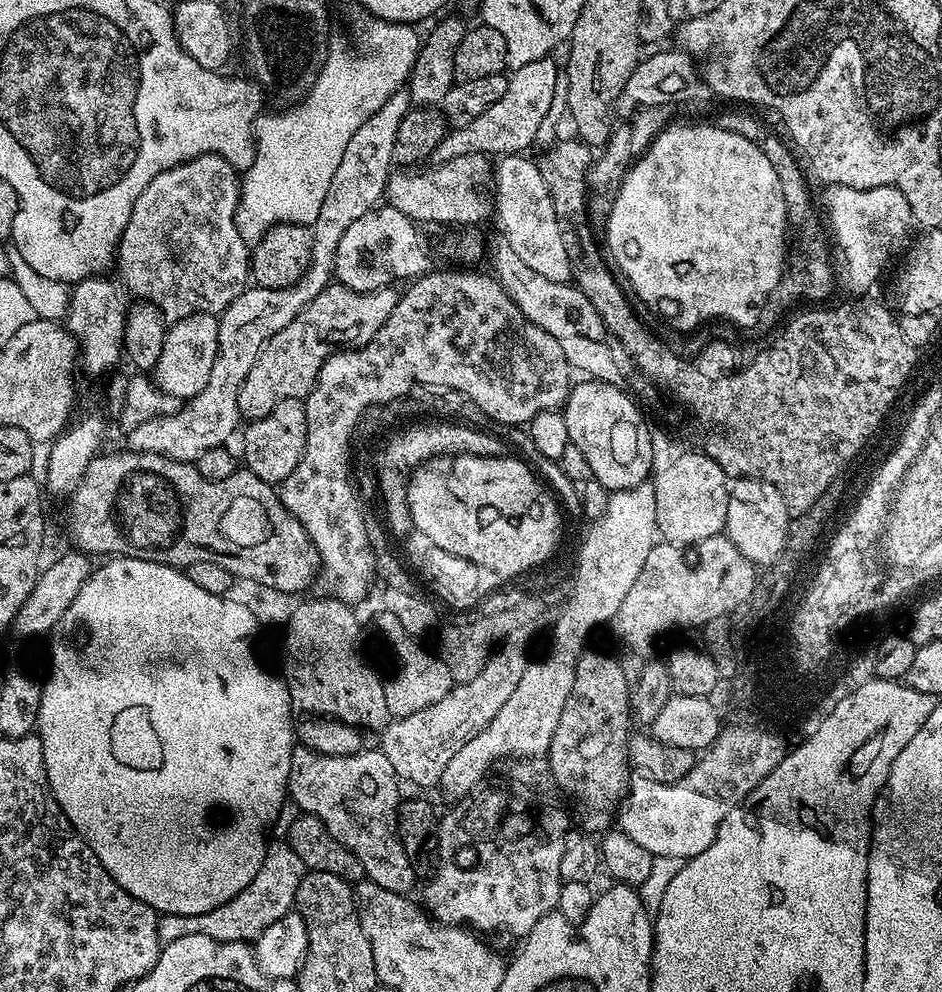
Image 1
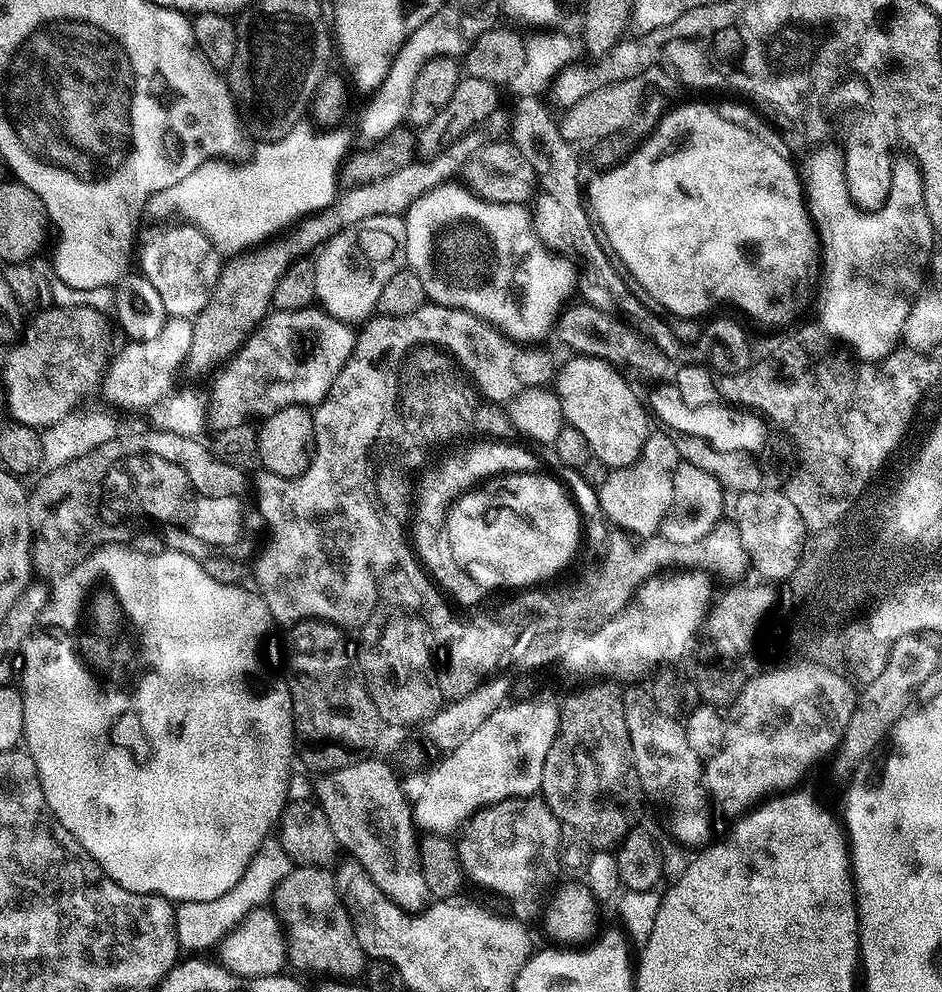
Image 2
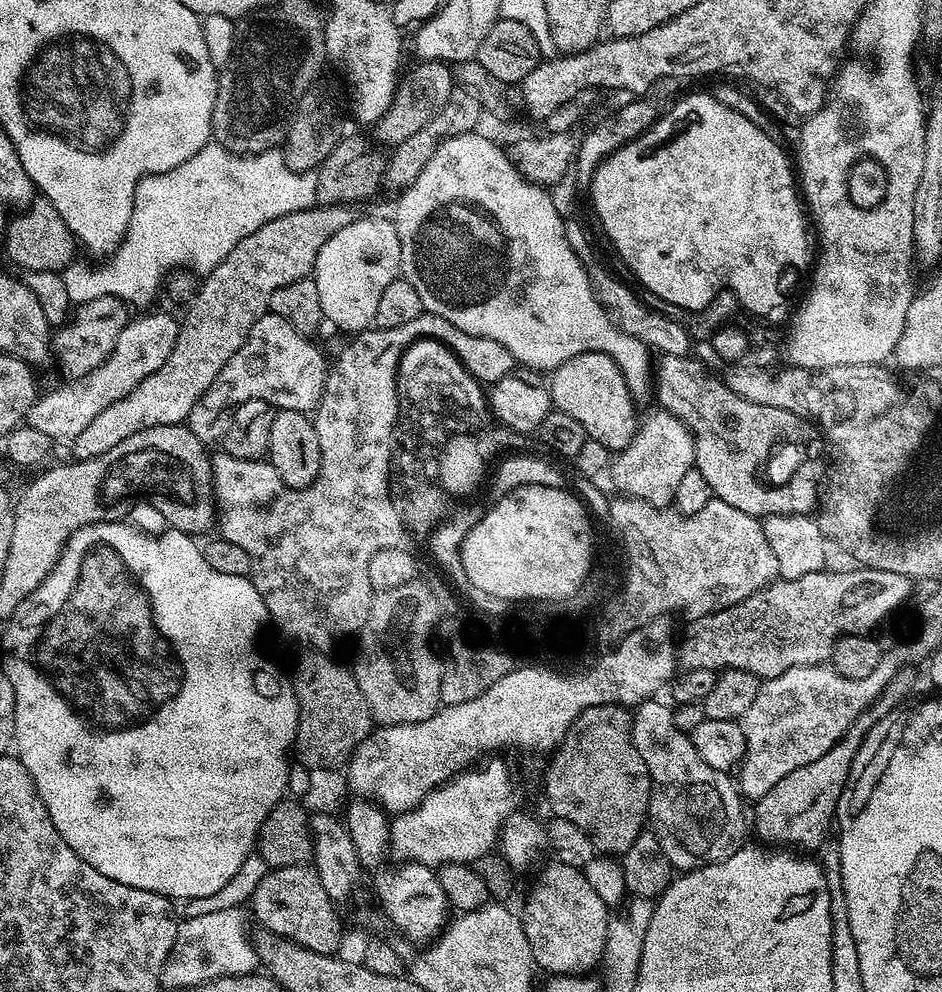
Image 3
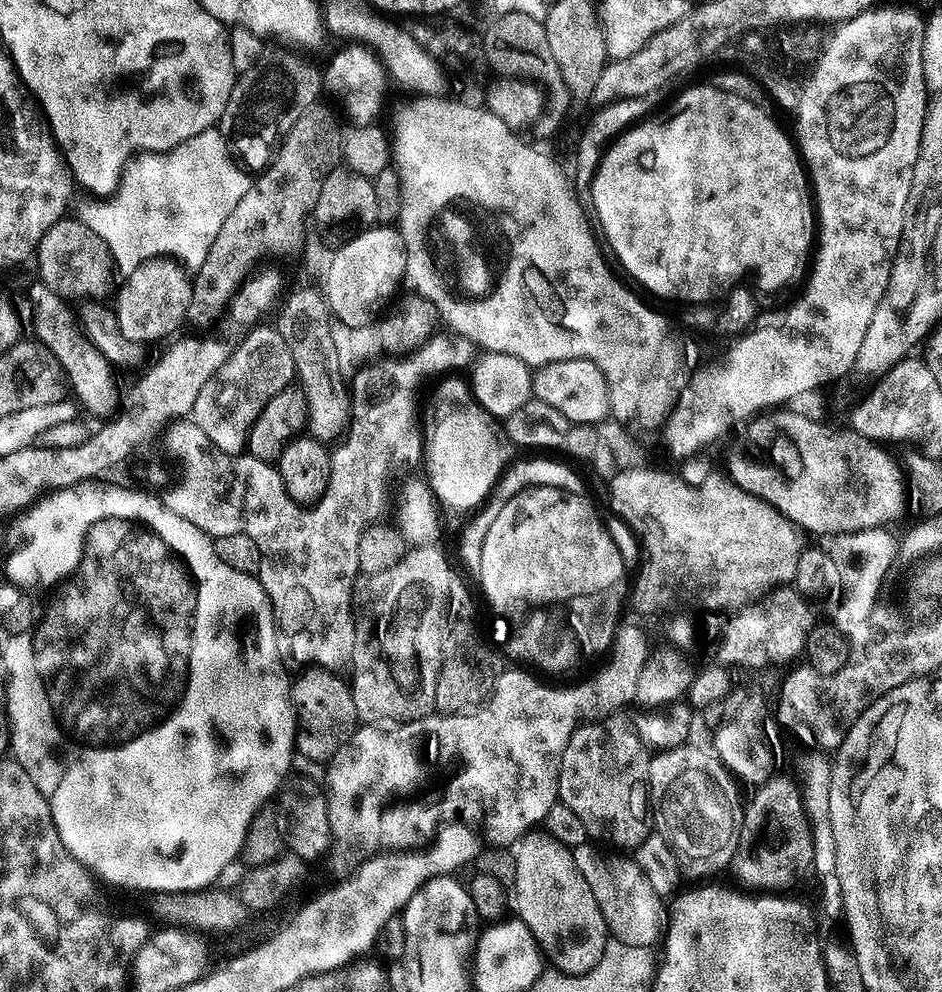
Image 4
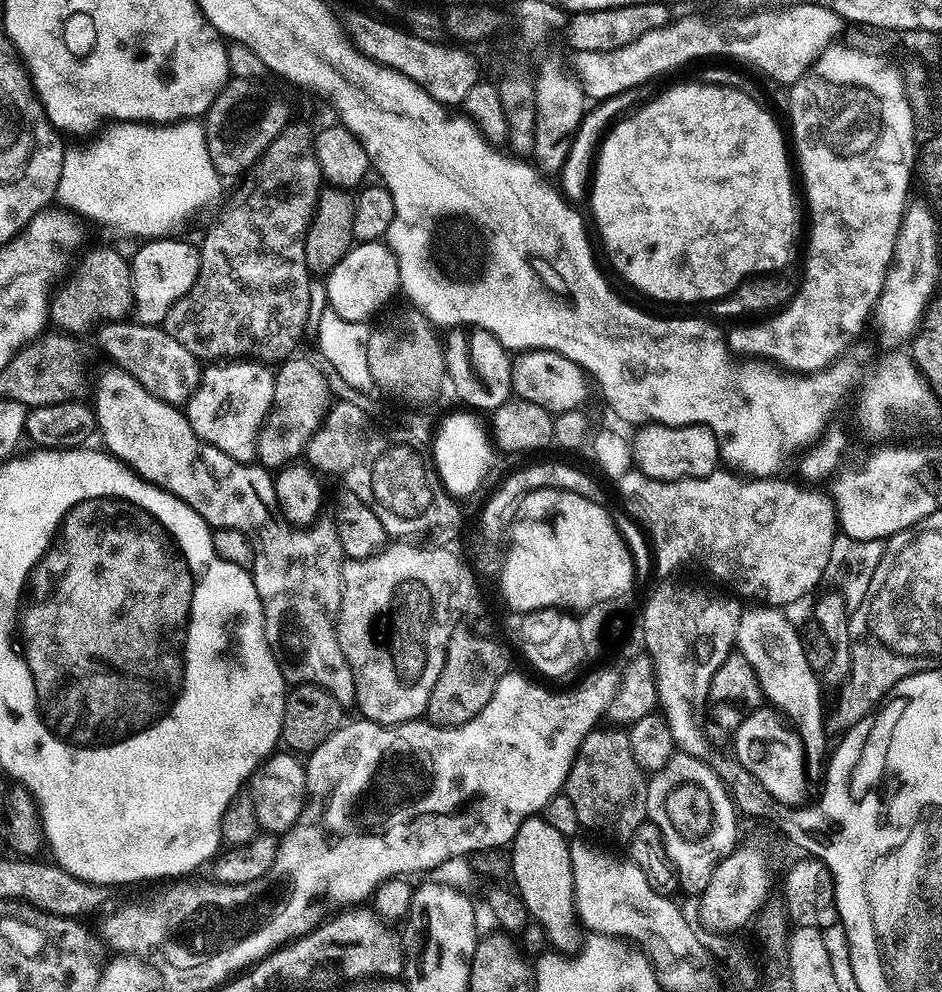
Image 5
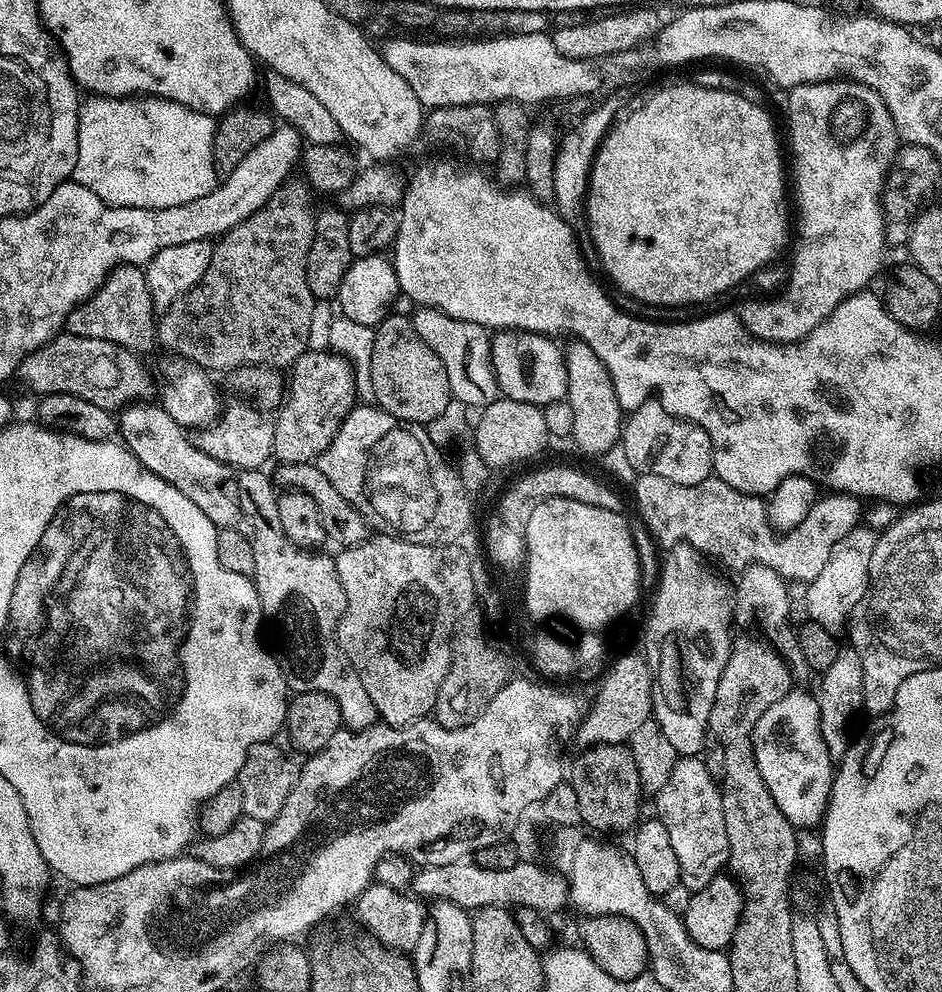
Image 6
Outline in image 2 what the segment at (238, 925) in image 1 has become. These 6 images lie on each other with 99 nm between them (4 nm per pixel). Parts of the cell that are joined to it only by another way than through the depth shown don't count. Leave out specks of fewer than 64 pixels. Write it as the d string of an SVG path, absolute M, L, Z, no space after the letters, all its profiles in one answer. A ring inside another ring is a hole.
M270 838L265 841L264 847L256 852L247 866L246 872L230 890L219 895L218 898L206 902L181 901L177 903L175 905L175 932L181 947L188 948L203 936L223 937L238 926L249 913L265 907L271 901L272 895L281 881L291 875L293 867L293 861L282 850L280 844Z

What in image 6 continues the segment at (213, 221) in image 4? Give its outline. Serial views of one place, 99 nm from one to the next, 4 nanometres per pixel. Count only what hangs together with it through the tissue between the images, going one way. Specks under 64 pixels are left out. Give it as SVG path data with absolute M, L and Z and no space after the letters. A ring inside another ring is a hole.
M119 96L87 97L89 100L79 105L80 133L78 134L78 162L76 163L75 179L82 186L89 188L98 198L102 198L113 208L169 208L182 206L192 199L202 198L218 184L218 169L212 160L212 143L216 133L216 120L207 112L195 112L185 104L176 104L172 100L159 98L121 98Z

